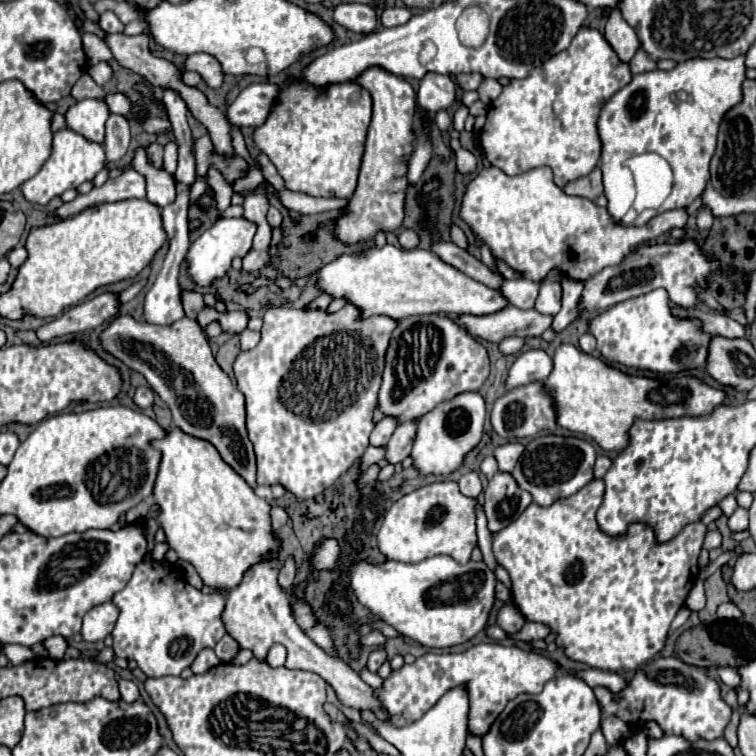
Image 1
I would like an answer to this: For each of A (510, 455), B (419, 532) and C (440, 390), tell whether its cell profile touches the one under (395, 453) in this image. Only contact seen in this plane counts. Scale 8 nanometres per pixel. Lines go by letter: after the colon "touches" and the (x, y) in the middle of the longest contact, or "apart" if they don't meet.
A: apart
B: apart
C: touches (407, 421)

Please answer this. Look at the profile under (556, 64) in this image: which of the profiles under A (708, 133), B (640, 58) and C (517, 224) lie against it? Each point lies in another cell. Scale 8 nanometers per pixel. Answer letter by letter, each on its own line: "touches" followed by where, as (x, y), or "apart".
A: touches (598, 116)
B: touches (630, 68)
C: touches (529, 169)

